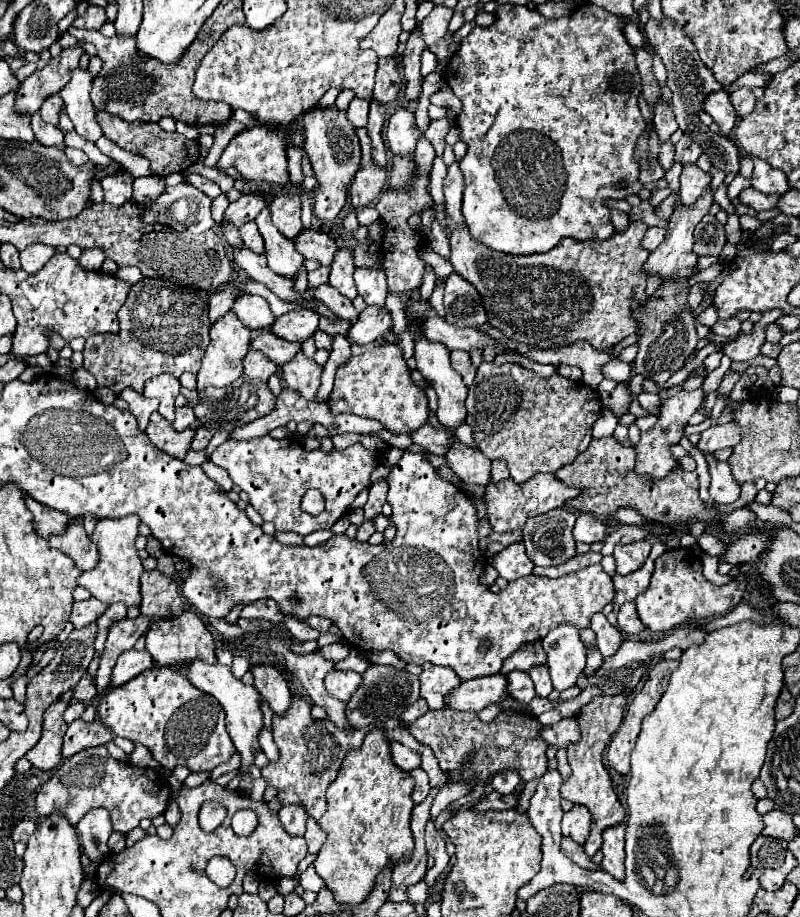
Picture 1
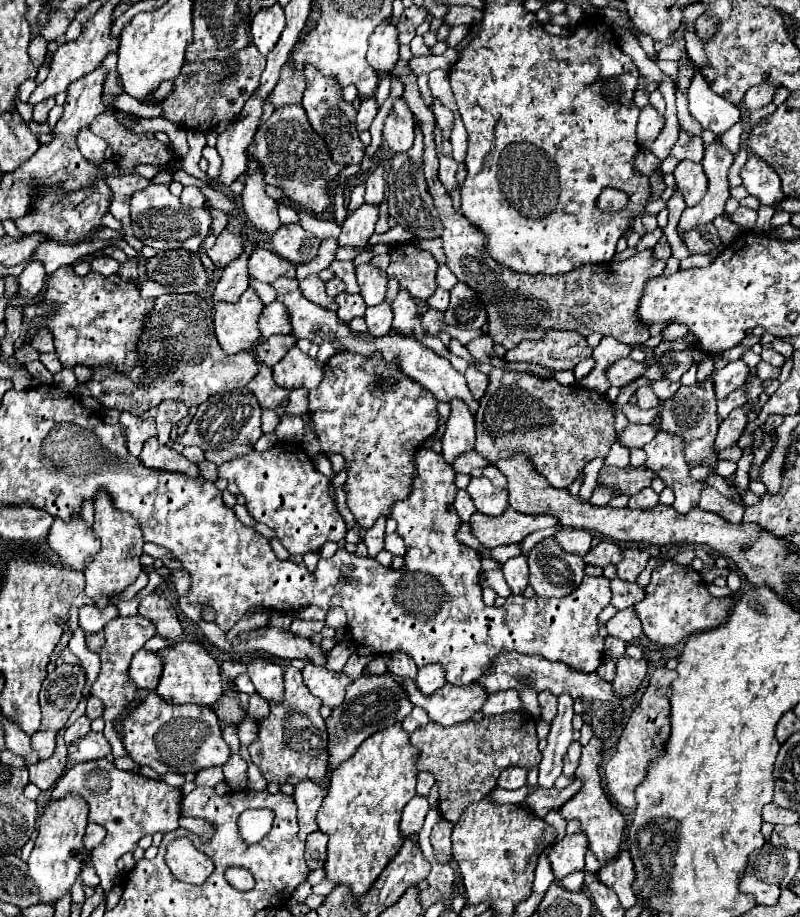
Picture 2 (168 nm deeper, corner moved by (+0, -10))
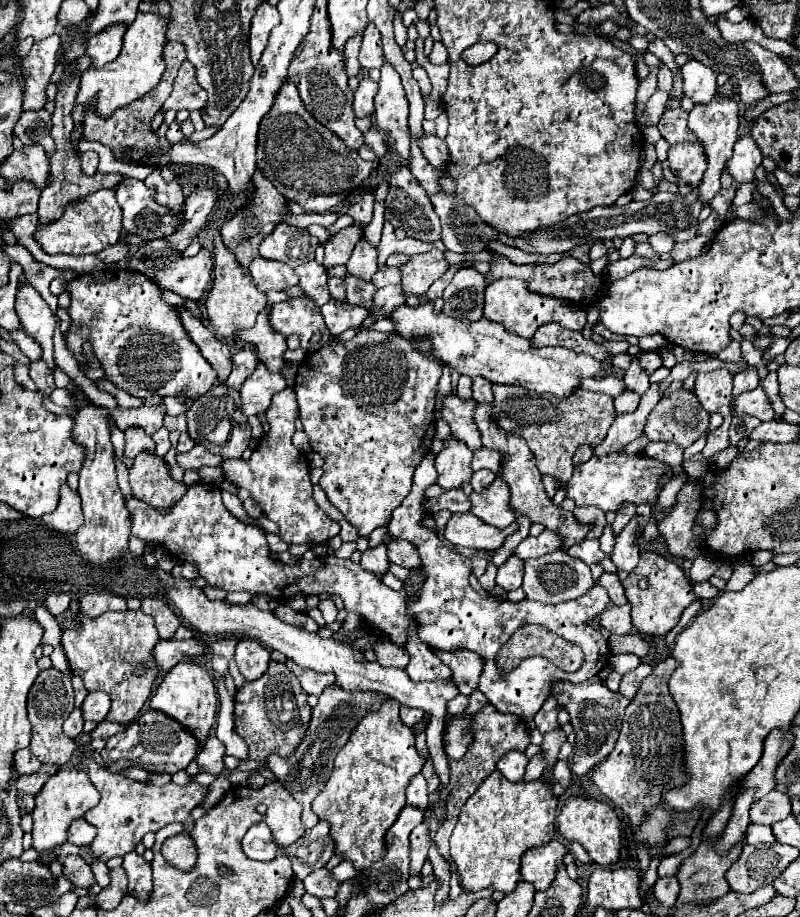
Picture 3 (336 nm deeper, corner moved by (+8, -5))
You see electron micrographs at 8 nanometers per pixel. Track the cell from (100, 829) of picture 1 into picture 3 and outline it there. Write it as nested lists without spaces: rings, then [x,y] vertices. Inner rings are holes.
[[[76,819],[74,823],[70,823],[68,827],[68,843],[78,845],[78,847],[88,847],[96,837],[96,829],[86,823],[84,819]]]

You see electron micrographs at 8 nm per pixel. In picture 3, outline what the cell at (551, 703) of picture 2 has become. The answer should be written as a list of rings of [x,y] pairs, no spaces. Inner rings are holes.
[[[550,697],[550,699],[544,703],[544,707],[534,715],[534,723],[536,723],[536,727],[538,727],[540,733],[548,733],[548,731],[554,731],[554,729],[560,727],[560,725],[558,725],[558,719],[556,719],[558,709],[560,709],[558,701],[556,701],[554,697]]]

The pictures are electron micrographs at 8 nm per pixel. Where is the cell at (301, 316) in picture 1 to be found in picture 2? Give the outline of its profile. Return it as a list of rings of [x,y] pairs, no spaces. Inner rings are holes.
[[[276,334],[276,336],[270,336],[268,340],[262,340],[258,346],[254,346],[254,352],[258,356],[258,360],[266,366],[274,366],[282,356],[286,356],[286,352],[290,348],[296,346],[296,336],[288,334]]]

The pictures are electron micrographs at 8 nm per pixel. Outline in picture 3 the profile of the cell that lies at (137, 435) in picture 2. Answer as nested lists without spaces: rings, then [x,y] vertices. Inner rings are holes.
[[[138,427],[126,431],[126,457],[136,457],[140,451],[154,451],[154,441],[150,435],[144,435]]]

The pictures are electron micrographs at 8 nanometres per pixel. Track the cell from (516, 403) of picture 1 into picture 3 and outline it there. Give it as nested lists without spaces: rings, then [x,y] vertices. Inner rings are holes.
[[[492,387],[494,421],[504,431],[512,431],[524,437],[536,457],[536,467],[540,473],[552,475],[560,483],[566,483],[572,477],[574,451],[584,443],[592,447],[600,445],[616,417],[612,397],[606,393],[580,391],[580,395],[572,395],[572,399],[556,399],[552,395],[532,395],[522,387]]]

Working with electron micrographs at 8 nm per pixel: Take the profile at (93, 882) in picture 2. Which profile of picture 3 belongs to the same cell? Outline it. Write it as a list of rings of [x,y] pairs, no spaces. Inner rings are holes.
[[[95,860],[90,866],[94,874],[96,883],[102,888],[107,887],[110,884],[109,869],[105,863]]]

